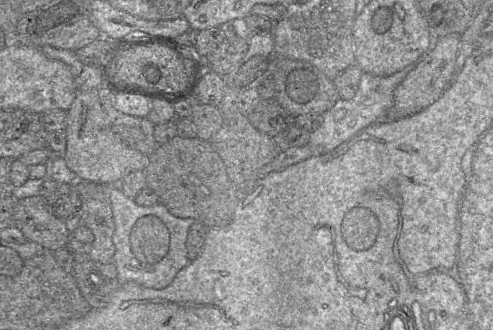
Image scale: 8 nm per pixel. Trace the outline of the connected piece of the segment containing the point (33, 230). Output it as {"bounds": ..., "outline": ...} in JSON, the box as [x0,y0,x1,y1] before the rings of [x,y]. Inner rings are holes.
{"bounds":[14,195,71,252],"outline":[[[42,195],[16,200],[14,225],[28,241],[52,252],[66,247],[71,237],[71,223],[56,217]]]}

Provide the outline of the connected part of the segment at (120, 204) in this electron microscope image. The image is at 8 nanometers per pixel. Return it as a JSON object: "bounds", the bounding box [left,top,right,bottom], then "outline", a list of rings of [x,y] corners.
{"bounds":[105,180,196,288],"outline":[[[122,180],[105,185],[115,222],[115,254],[112,261],[117,269],[119,285],[133,281],[148,288],[165,288],[190,262],[186,240],[189,227],[196,221],[191,218],[178,218],[160,203],[140,206],[134,199],[127,197],[121,188]]]}

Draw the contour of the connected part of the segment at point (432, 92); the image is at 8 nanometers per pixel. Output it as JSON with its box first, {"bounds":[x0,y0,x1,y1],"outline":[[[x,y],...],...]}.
{"bounds":[383,34,461,121],"outline":[[[449,34],[437,40],[435,48],[425,54],[394,91],[394,104],[383,121],[394,121],[416,114],[437,101],[454,79],[454,67],[461,34]]]}

